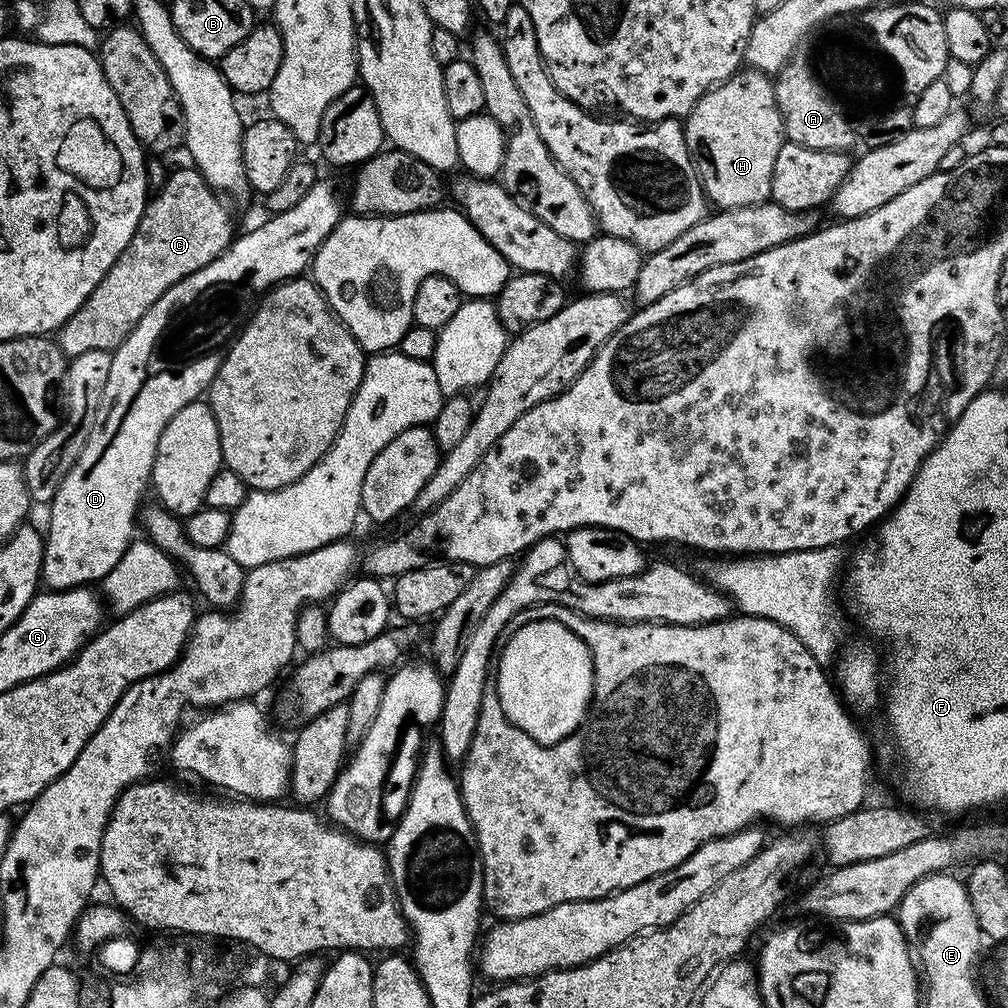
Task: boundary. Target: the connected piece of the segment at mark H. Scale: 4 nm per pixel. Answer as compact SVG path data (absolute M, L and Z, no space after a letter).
M741 70L735 76L728 80L723 80L716 87L708 91L701 100L698 101L692 111L688 113L683 121L684 137L686 138L686 146L690 150L693 160L696 162L696 171L700 174L700 181L704 187L704 195L717 209L722 208L741 208L742 206L754 206L755 204L763 204L771 197L772 179L774 178L774 162L778 159L778 150L785 144L786 137L784 135L784 123L780 117L778 110L778 102L776 101L776 90L774 80L767 72L758 72L755 70Z

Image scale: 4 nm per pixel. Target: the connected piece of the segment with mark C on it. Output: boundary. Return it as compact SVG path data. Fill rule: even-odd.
M195 166L180 168L168 176L168 181L160 188L160 193L153 195L144 205L144 213L138 222L138 230L134 230L134 238L126 242L126 250L118 254L118 262L106 270L106 278L94 286L90 298L70 314L70 318L55 333L54 339L65 356L71 358L78 354L86 354L86 350L106 350L112 352L138 326L142 314L174 286L174 282L182 282L186 274L194 274L194 270L202 270L214 258L218 258L230 247L234 239L232 232L232 216L228 213L229 205L207 184Z

